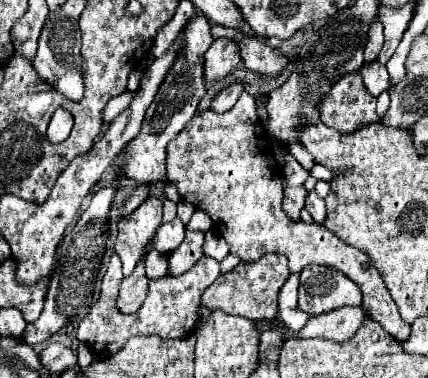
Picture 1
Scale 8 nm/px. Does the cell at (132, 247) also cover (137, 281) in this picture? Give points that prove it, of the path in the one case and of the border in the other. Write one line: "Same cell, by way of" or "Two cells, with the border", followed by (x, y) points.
Two cells, with the border (123, 278), (129, 277), (132, 274), (132, 271), (135, 271), (138, 261), (142, 258), (143, 250), (147, 249)

